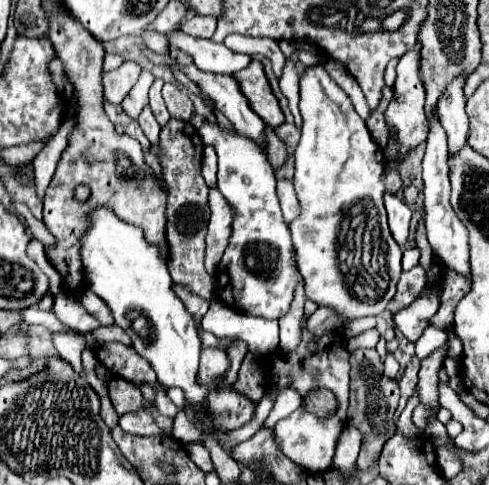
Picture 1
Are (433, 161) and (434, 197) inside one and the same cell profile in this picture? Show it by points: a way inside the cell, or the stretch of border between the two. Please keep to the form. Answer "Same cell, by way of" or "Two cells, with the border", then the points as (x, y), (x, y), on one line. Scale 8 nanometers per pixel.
Same cell, by way of (431, 179)

